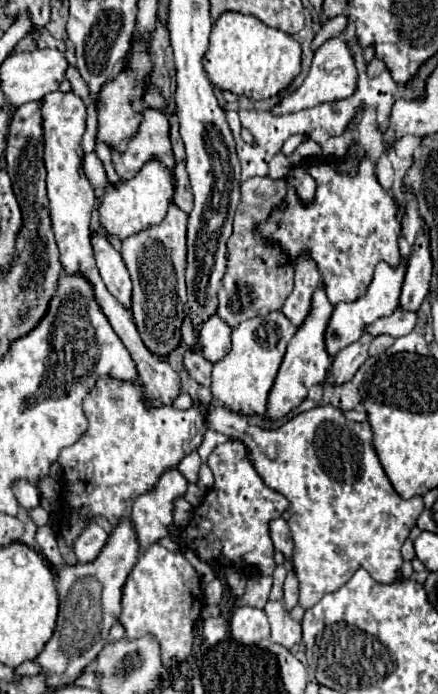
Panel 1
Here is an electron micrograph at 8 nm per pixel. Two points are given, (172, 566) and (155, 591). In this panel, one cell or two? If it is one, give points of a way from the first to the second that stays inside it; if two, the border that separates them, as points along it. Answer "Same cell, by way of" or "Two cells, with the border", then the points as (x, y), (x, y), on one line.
Same cell, by way of (169, 582)

